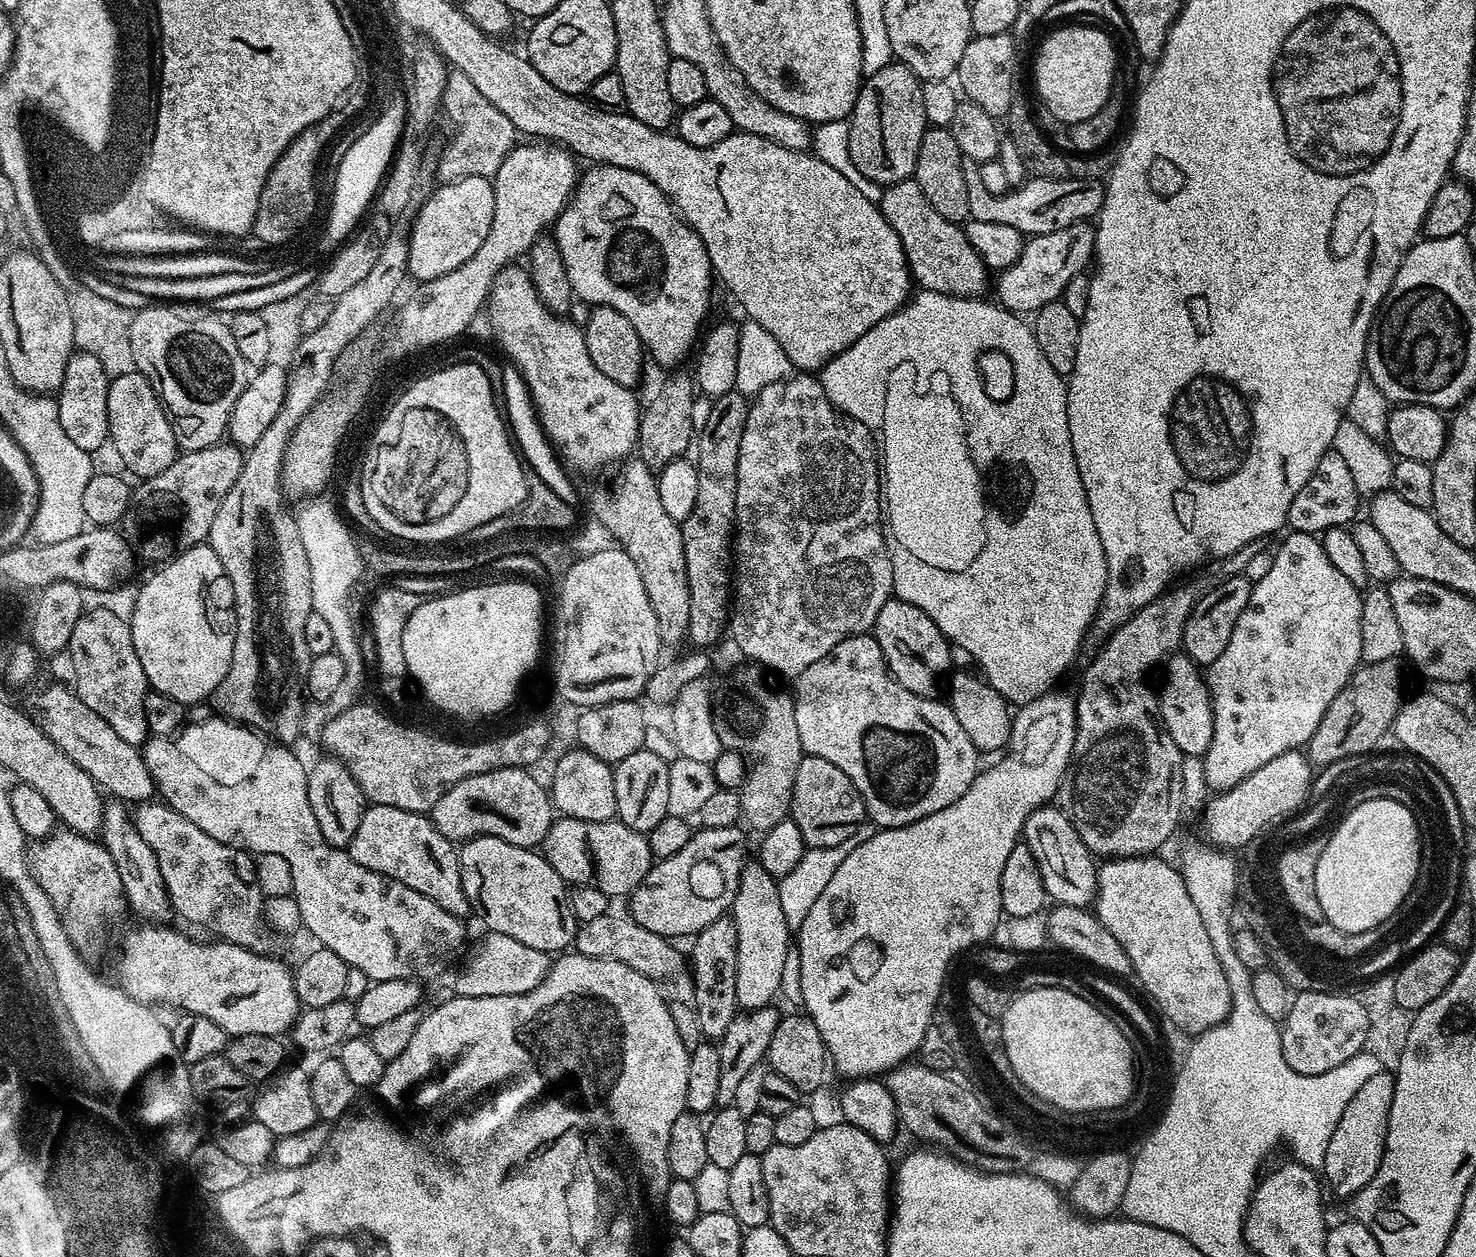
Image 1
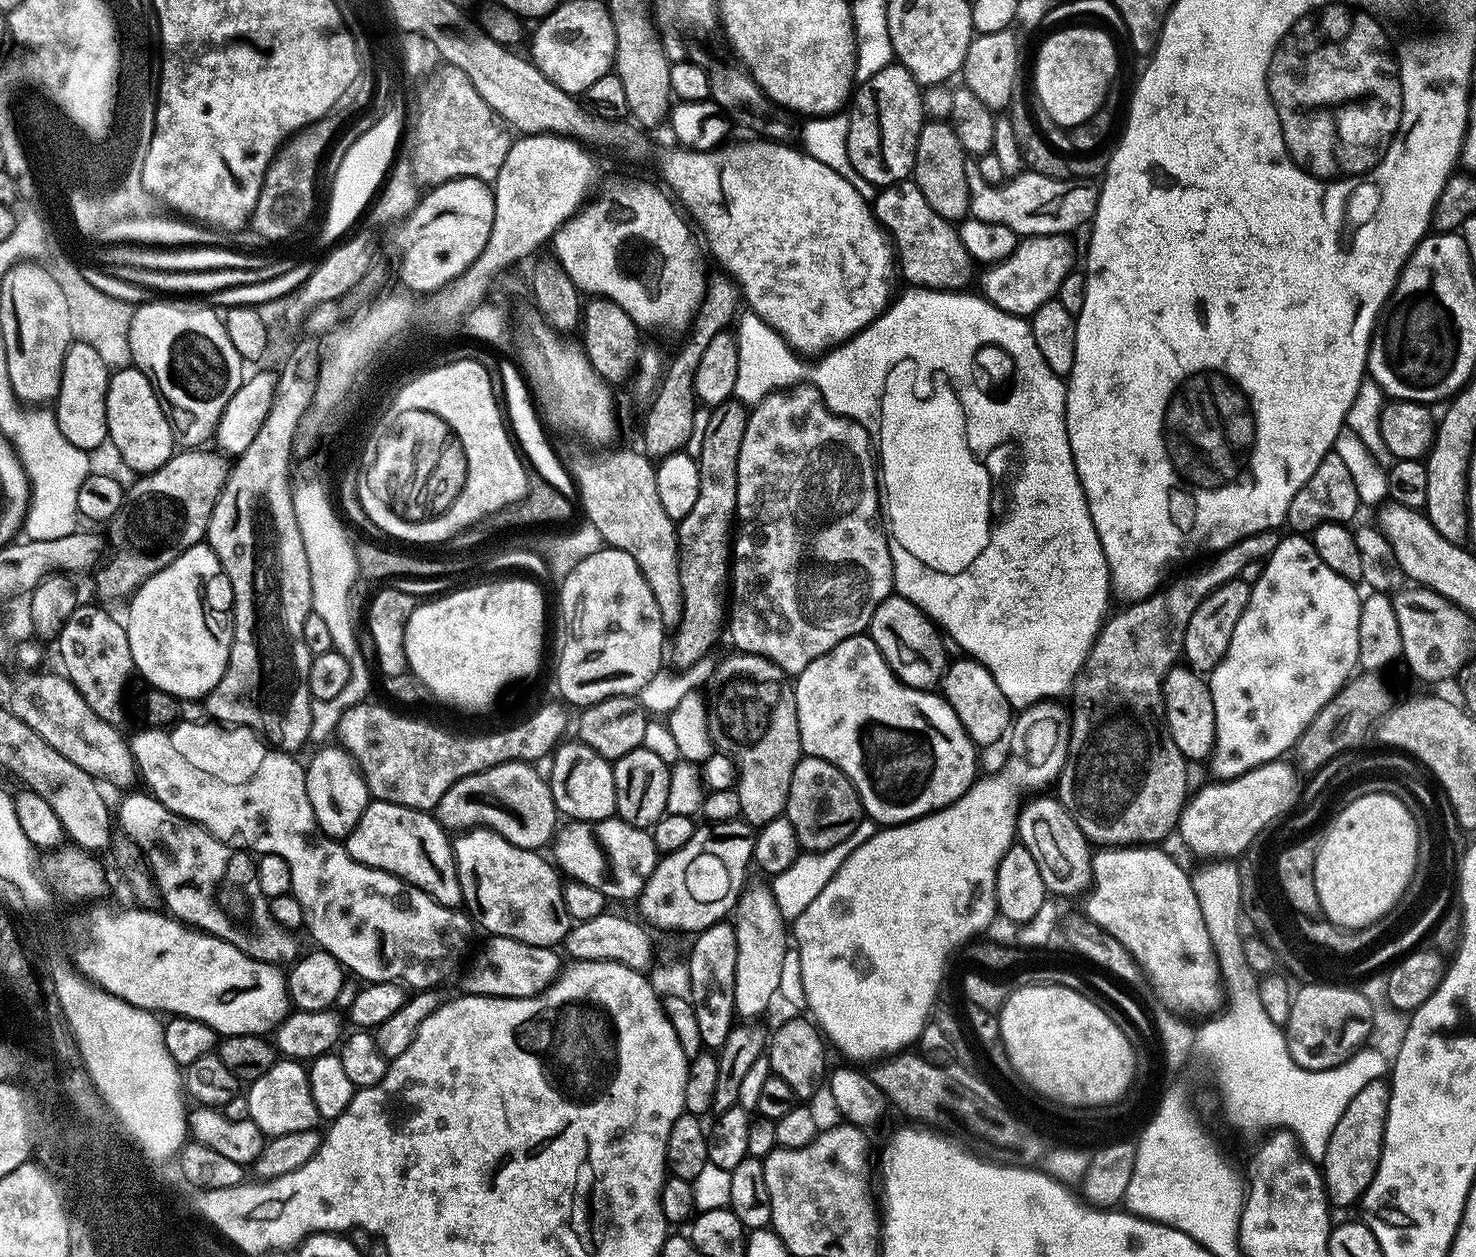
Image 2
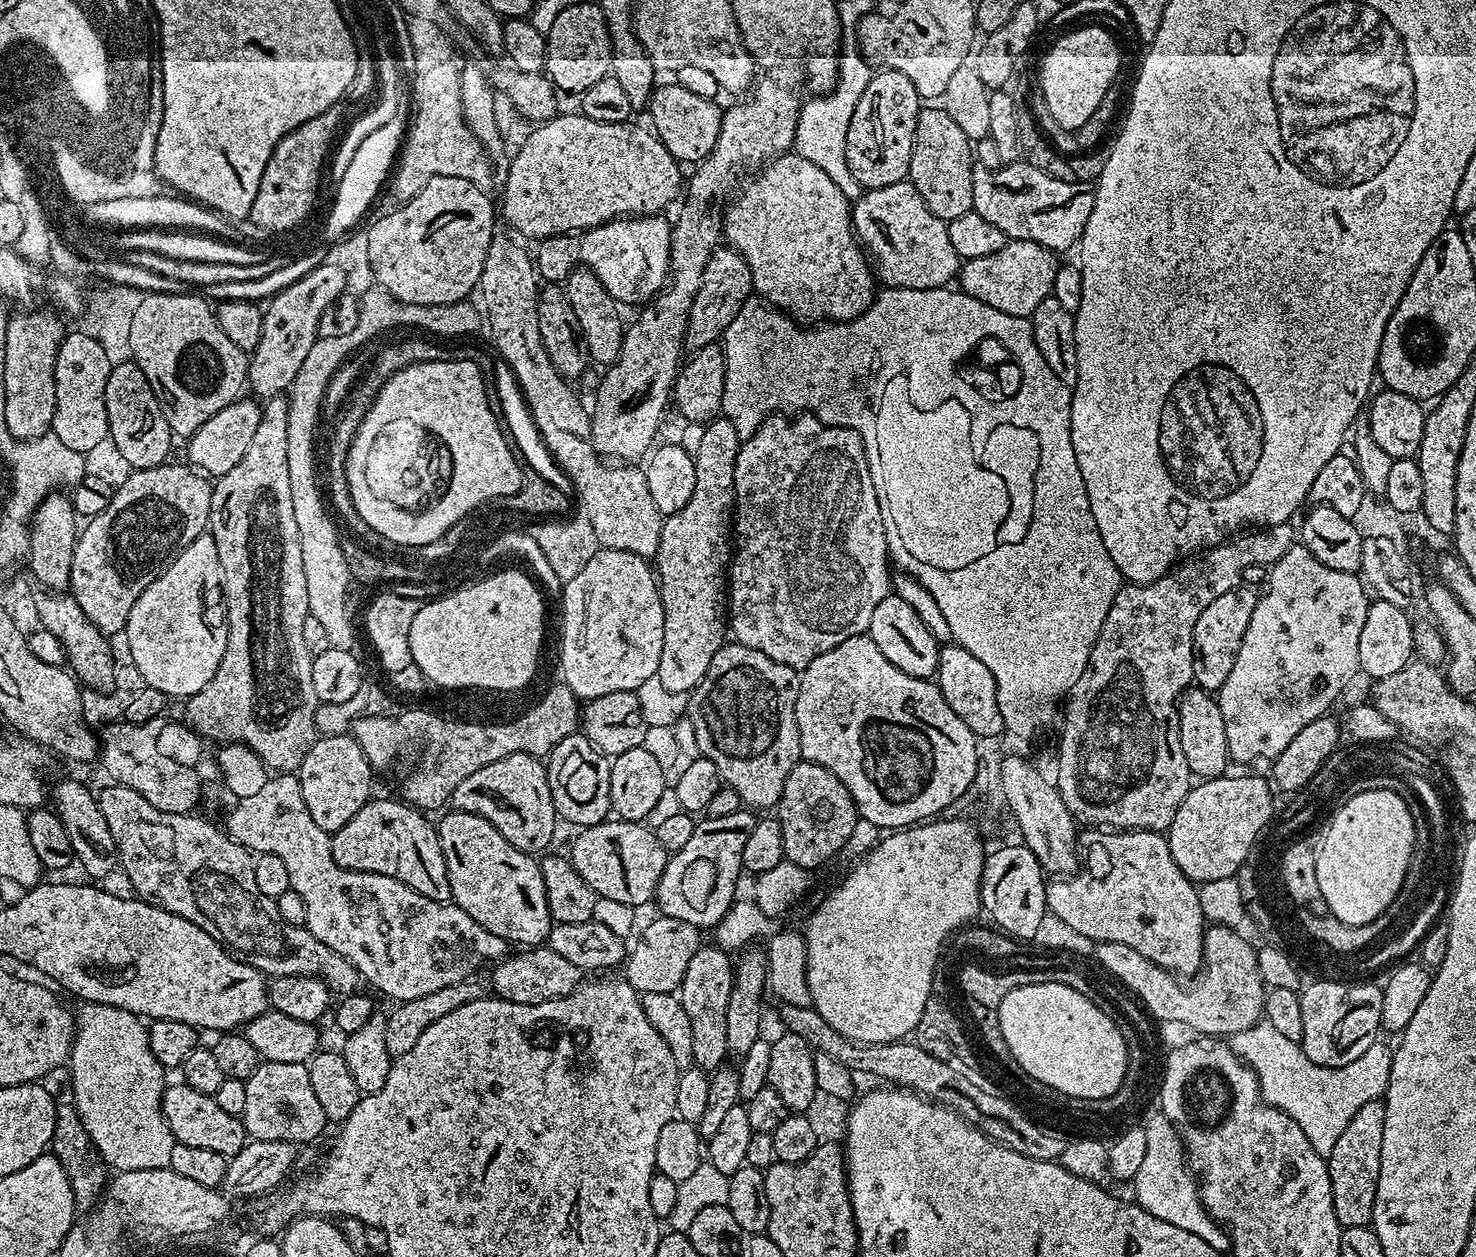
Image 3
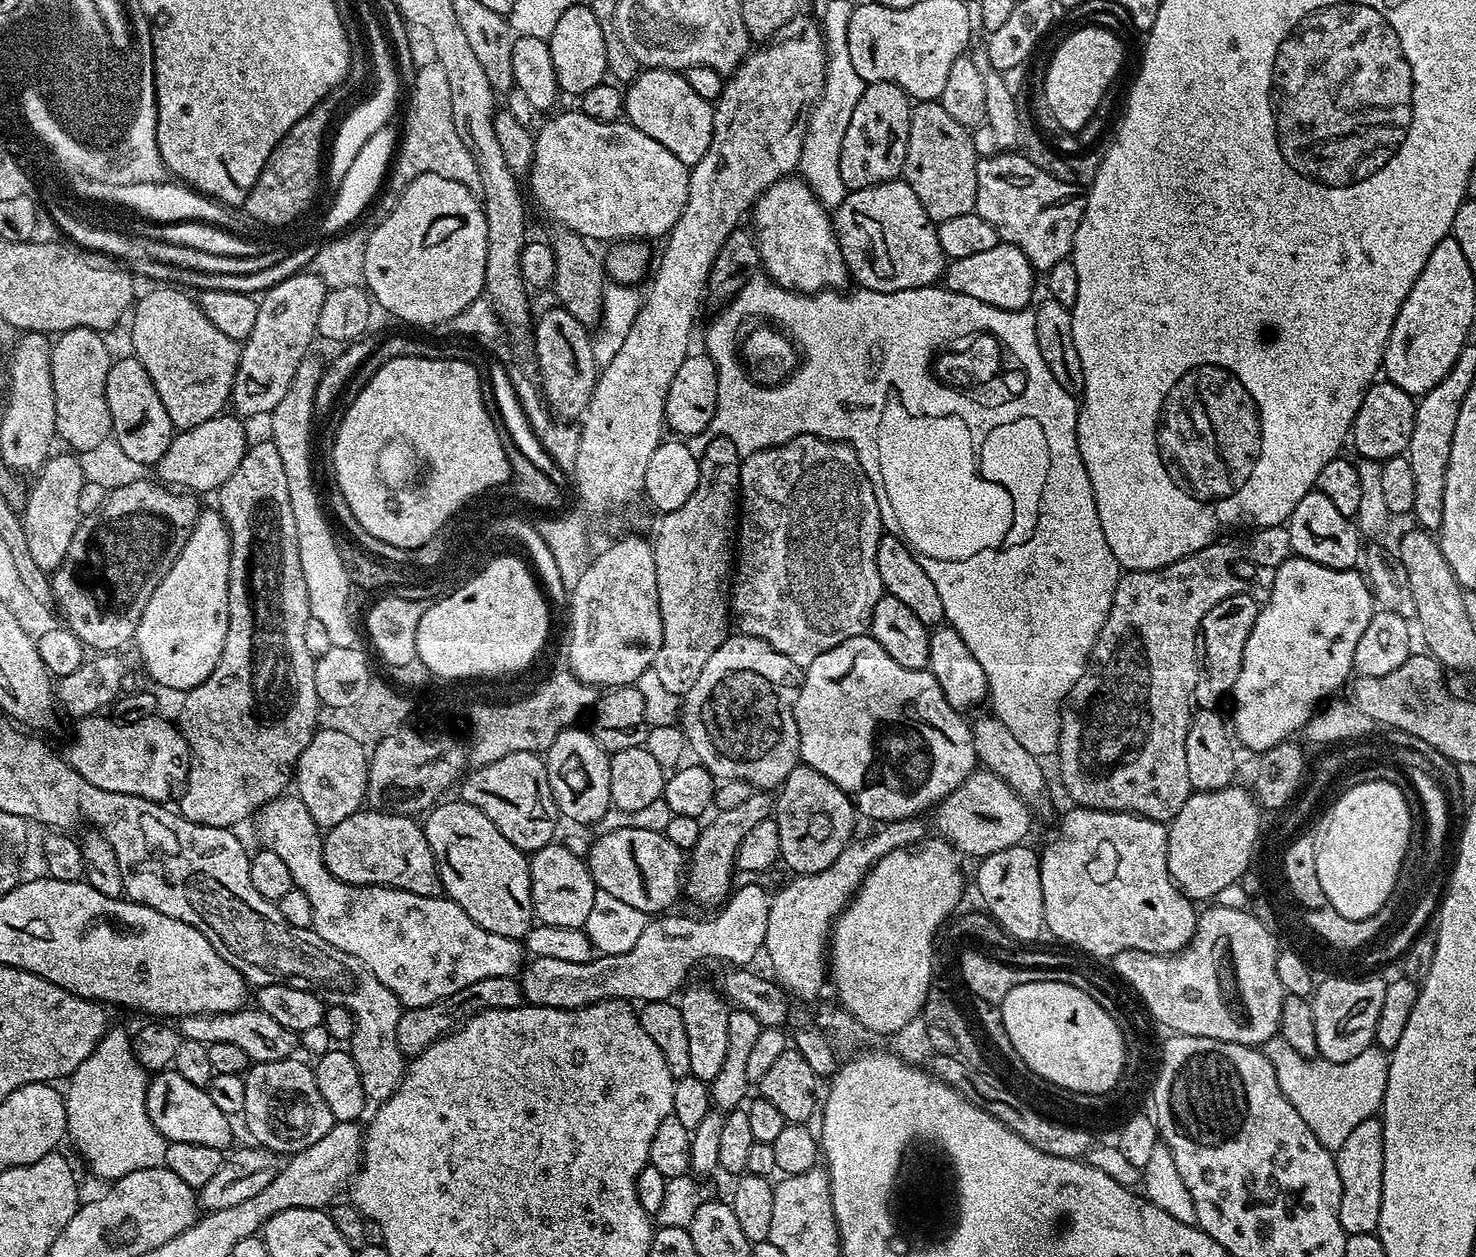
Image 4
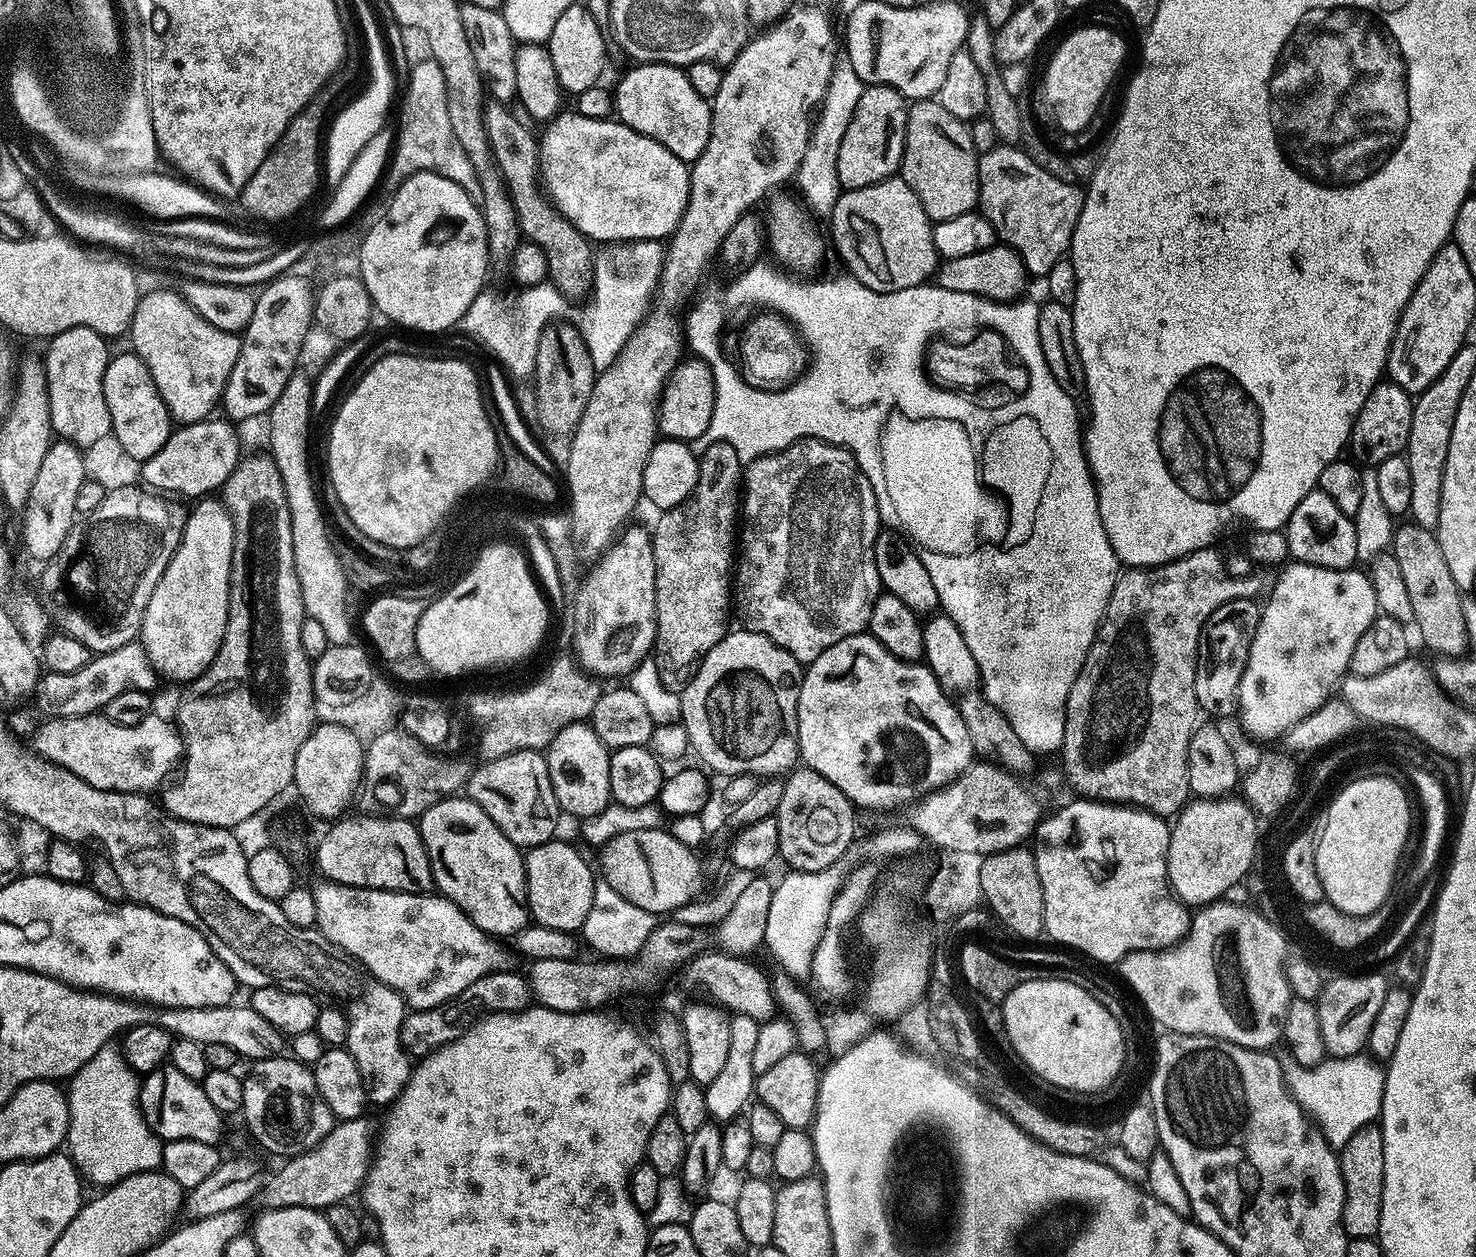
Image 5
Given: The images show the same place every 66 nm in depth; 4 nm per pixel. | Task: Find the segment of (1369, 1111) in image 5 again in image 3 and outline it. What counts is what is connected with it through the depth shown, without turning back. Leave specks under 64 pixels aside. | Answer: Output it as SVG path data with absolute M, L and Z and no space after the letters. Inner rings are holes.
M1266 1022L1235 1032L1230 1045L1235 1056L1243 1060L1258 1078L1264 1103L1294 1118L1294 1122L1302 1126L1306 1138L1310 1138L1310 1146L1325 1158L1330 1150L1334 1150L1334 1142L1342 1138L1342 1130L1346 1130L1350 1118L1354 1118L1366 1102L1379 1100L1388 1091L1393 1049L1383 1042L1372 1044L1362 1058L1337 1068L1310 1062L1297 1041L1284 1037Z

